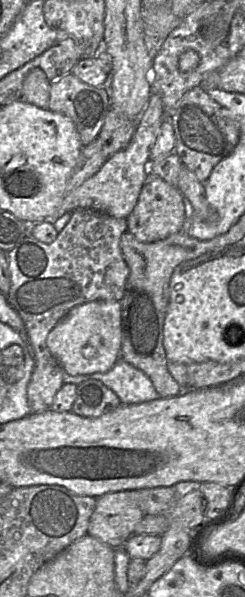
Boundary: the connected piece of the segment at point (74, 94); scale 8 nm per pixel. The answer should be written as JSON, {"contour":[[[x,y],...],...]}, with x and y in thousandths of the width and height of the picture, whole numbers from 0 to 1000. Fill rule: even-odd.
{"contour":[[[286,121],[208,139],[196,181],[278,194],[302,204],[335,243],[347,246],[400,229],[424,209],[449,183],[449,159],[424,146],[343,139]]]}

